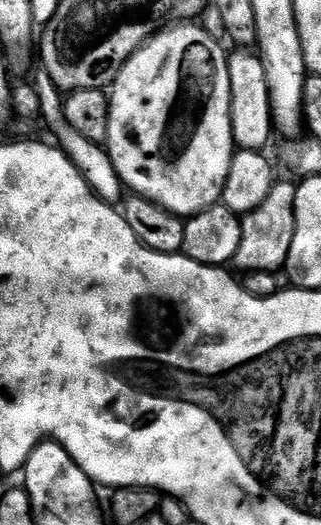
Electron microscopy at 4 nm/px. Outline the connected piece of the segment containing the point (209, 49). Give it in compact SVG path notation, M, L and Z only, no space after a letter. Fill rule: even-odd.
M173 24L167 28L161 28L142 44L119 72L119 76L113 82L111 93L109 94L109 140L107 149L109 158L113 161L115 172L121 177L122 183L132 193L141 194L144 198L149 198L157 202L178 216L192 216L198 214L200 210L206 210L209 206L216 206L222 201L227 184L227 172L231 168L231 160L235 153L235 143L233 140L233 125L231 124L231 84L235 80L234 75L229 72L229 59L227 50L221 47L222 43L213 38L208 32L202 30L200 25L181 26L185 24Z

